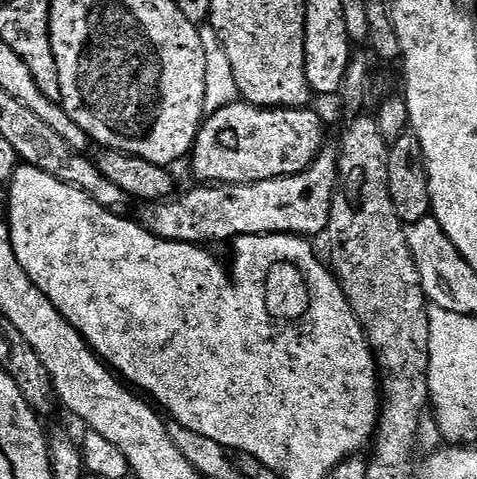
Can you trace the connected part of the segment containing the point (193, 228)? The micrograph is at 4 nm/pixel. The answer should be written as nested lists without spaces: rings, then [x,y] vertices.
[[[330,148],[322,149],[321,153],[317,155],[316,160],[311,163],[306,170],[299,172],[295,176],[287,176],[286,178],[276,178],[275,180],[263,180],[255,184],[227,184],[222,186],[220,184],[197,184],[194,185],[194,190],[189,190],[186,194],[178,193],[176,196],[170,197],[163,202],[147,202],[140,207],[141,215],[139,221],[146,230],[152,232],[157,238],[166,238],[169,242],[192,242],[194,244],[209,244],[205,242],[225,242],[235,238],[242,238],[248,234],[296,234],[306,240],[313,240],[316,234],[324,235],[329,228],[329,221],[331,220],[331,208],[333,207],[333,197],[337,191],[337,160],[339,157],[336,149]]]

